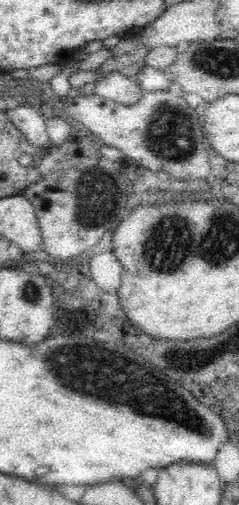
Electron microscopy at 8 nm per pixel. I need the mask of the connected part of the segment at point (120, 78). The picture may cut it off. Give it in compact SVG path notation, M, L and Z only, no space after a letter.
M107 72L94 82L95 94L121 104L135 104L141 96L141 88L133 77Z

